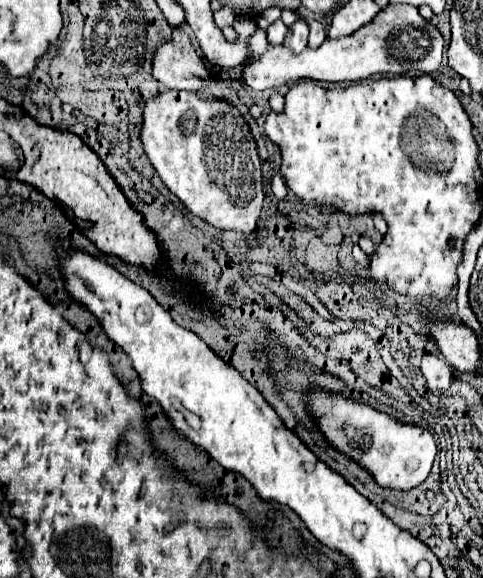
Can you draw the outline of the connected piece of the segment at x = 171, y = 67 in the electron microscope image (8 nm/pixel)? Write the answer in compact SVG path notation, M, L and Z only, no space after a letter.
M174 28L172 40L168 40L166 44L162 44L162 46L156 50L152 74L154 74L154 78L156 78L164 88L172 88L172 90L190 90L190 92L196 92L196 90L202 90L202 88L206 88L206 86L218 84L225 84L232 91L237 91L239 88L244 87L244 84L241 83L243 82L241 79L223 80L210 74L210 70L206 68L206 64L204 64L204 60L200 58L200 54L194 50L190 36L186 34L182 28Z

